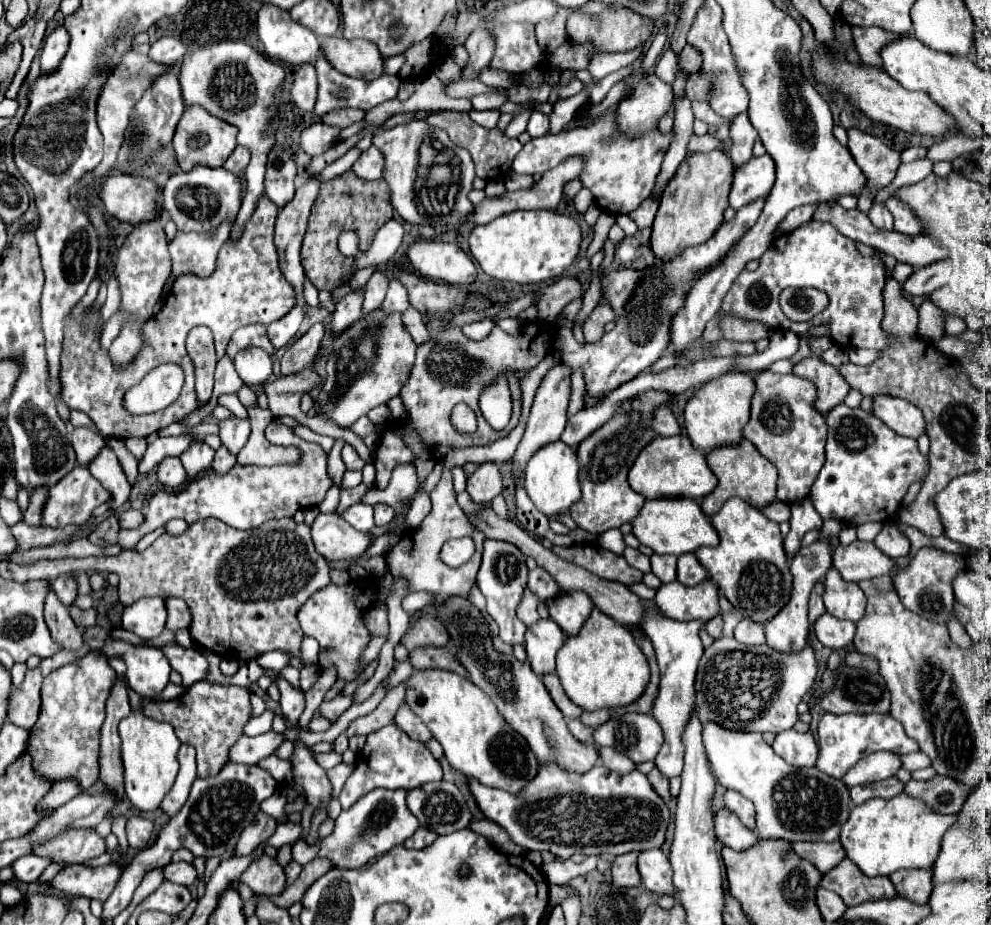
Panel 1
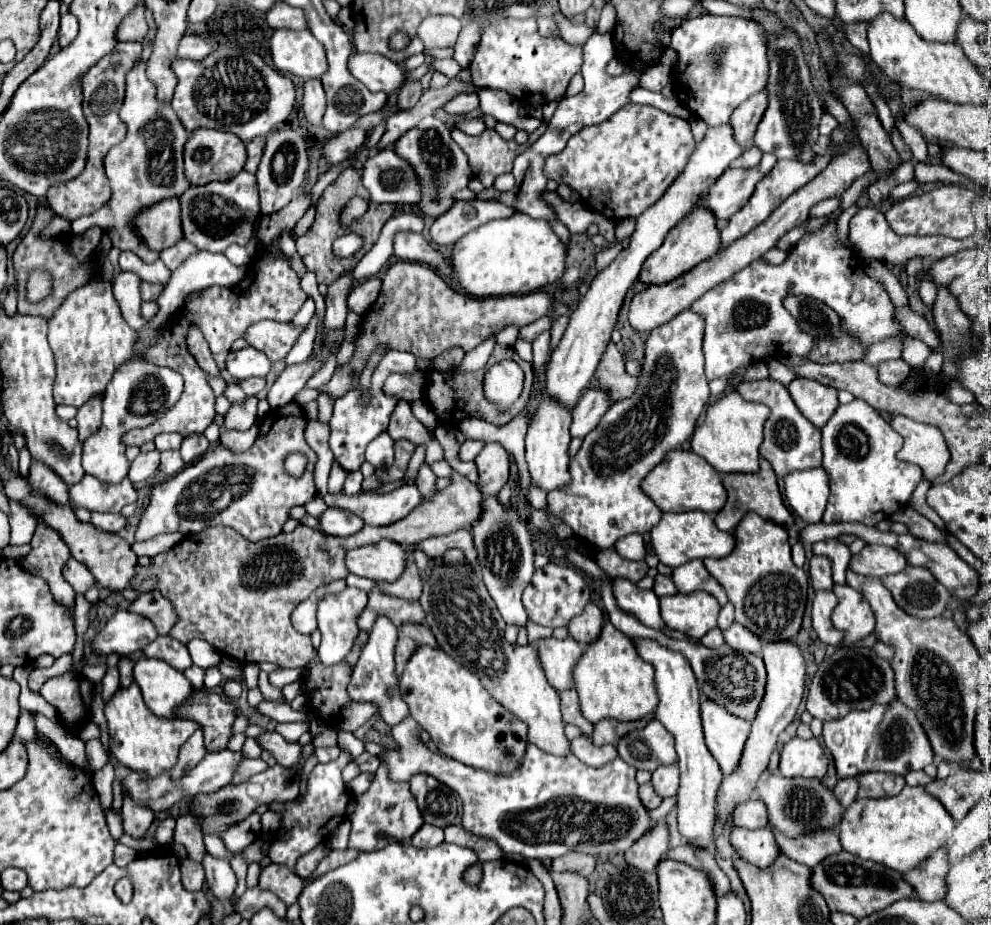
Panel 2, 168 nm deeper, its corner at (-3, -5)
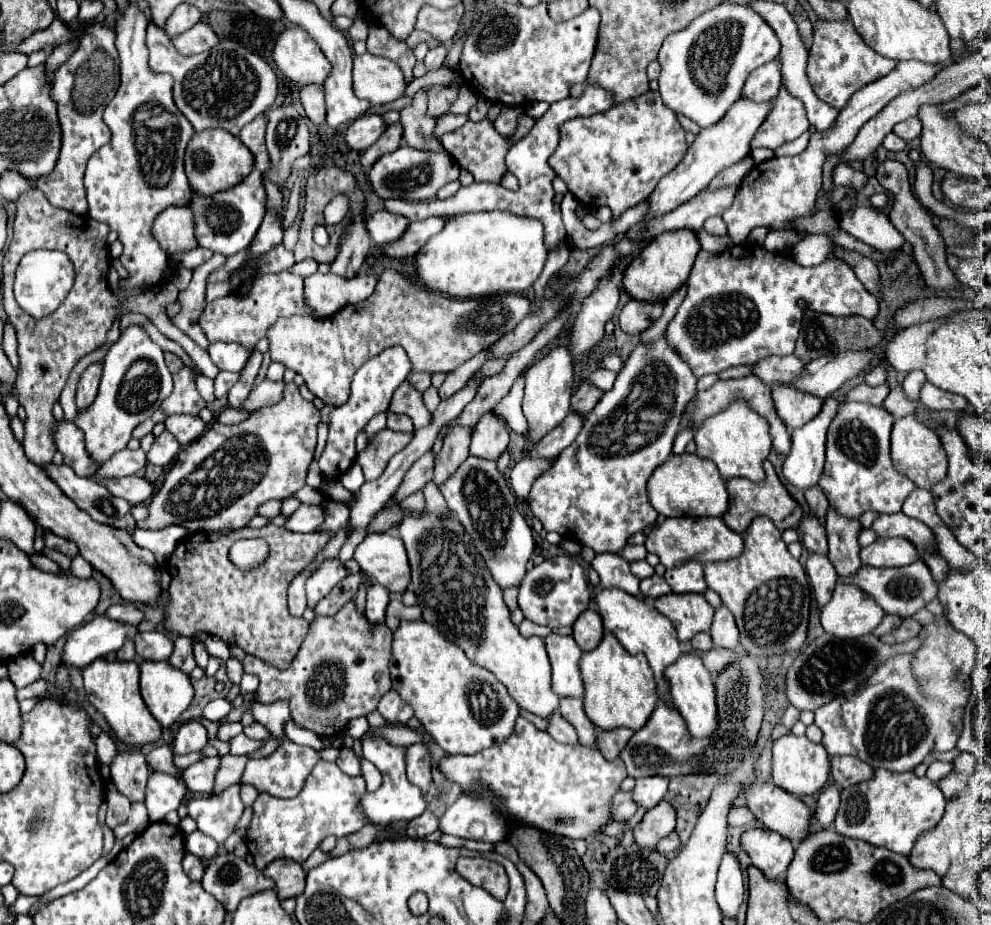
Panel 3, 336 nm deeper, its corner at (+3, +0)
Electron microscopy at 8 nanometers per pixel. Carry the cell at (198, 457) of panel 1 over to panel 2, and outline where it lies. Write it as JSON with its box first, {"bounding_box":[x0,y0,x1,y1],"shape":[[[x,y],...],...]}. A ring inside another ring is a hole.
{"bounding_box":[180,434,210,466],"shape":[[[192,434],[182,440],[180,454],[182,454],[182,460],[186,462],[186,466],[190,466],[198,458],[202,458],[208,452],[208,448],[210,448],[210,442],[202,434]]]}

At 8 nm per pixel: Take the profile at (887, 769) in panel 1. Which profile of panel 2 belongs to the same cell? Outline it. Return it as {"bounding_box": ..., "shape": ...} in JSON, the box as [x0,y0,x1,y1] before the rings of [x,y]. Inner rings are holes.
{"bounding_box":[834,778,858,808],"shape":[[[844,778],[838,780],[838,784],[834,786],[834,794],[838,794],[838,800],[842,802],[842,808],[848,808],[854,800],[856,800],[856,792],[858,792],[858,778]]]}

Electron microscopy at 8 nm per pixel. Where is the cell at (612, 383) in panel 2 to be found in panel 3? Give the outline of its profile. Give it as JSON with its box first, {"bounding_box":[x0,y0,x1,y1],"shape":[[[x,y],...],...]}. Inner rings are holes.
{"bounding_box":[572,381,602,415],"shape":[[[584,381],[578,391],[572,395],[572,411],[578,415],[586,415],[598,401],[600,401],[602,393],[596,393],[596,389],[592,389],[592,385],[588,385],[588,381]]]}

